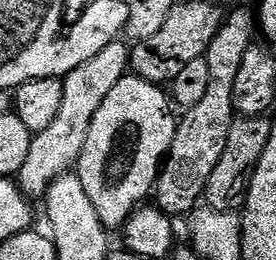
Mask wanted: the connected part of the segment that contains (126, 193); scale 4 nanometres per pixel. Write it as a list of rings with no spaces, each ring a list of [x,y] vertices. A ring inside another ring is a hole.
[[[126,76],[122,80],[118,80],[118,84],[114,84],[114,89],[110,91],[110,96],[106,96],[106,100],[102,100],[102,108],[98,108],[98,112],[94,112],[94,120],[90,120],[90,132],[86,132],[86,144],[82,148],[80,153],[80,160],[78,163],[78,173],[82,180],[82,188],[86,188],[86,196],[90,196],[90,204],[94,204],[94,212],[98,212],[98,220],[102,220],[102,224],[109,228],[120,228],[123,227],[124,223],[127,222],[129,216],[134,211],[140,209],[141,206],[145,205],[146,199],[144,198],[153,193],[156,178],[160,175],[160,168],[165,158],[168,157],[168,149],[172,147],[172,141],[176,135],[176,123],[178,121],[177,115],[172,115],[174,111],[173,103],[170,101],[169,95],[164,94],[159,85],[155,82],[148,82],[144,78],[137,78],[135,76]]]

